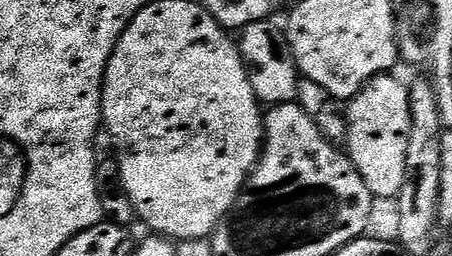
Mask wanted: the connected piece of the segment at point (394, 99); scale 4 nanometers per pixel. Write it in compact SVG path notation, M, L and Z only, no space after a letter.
M393 74L374 76L347 104L347 155L359 170L363 182L367 182L367 190L371 190L378 201L392 201L398 197L406 173L407 138L411 134L409 88L395 77Z

